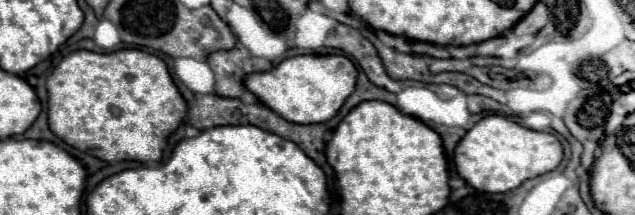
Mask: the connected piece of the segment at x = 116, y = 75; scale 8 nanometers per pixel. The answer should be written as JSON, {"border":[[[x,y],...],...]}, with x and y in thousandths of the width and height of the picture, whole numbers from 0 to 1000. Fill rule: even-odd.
{"border":[[[121,228],[102,256],[74,367],[77,600],[106,674],[162,749],[254,749],[257,684],[272,600],[294,535],[294,479],[276,405],[263,302],[219,228],[187,228],[178,247],[146,247]]]}

